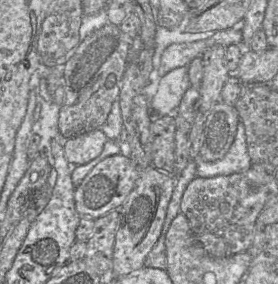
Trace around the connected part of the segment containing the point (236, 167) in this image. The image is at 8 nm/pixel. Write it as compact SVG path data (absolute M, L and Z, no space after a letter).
M239 121L234 142L226 155L214 162L196 161L196 171L197 176L210 178L244 172L252 165L247 149L244 125Z

